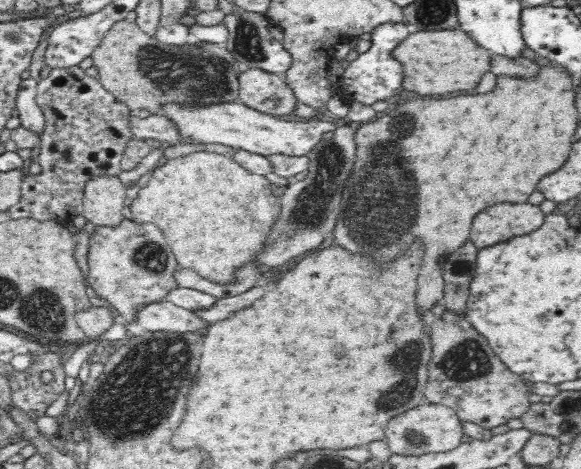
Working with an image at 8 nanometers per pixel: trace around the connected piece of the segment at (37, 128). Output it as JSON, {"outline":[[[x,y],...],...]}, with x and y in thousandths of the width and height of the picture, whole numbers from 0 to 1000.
{"outline":[[[53,164],[36,171],[33,200],[28,211],[28,232],[31,235],[36,269],[71,292],[76,284],[79,256],[60,217],[62,179],[64,173]]]}

